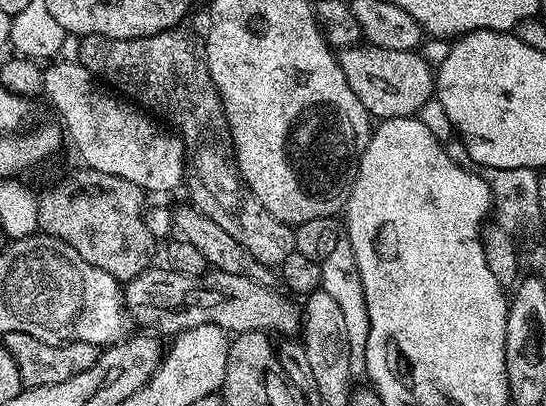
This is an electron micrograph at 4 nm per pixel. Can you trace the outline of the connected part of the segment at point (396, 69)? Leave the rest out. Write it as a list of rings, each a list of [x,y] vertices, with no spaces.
[[[356,44],[342,49],[337,57],[348,86],[355,91],[355,96],[374,119],[382,121],[391,117],[414,116],[434,97],[436,77],[433,68],[418,51],[388,50]]]

